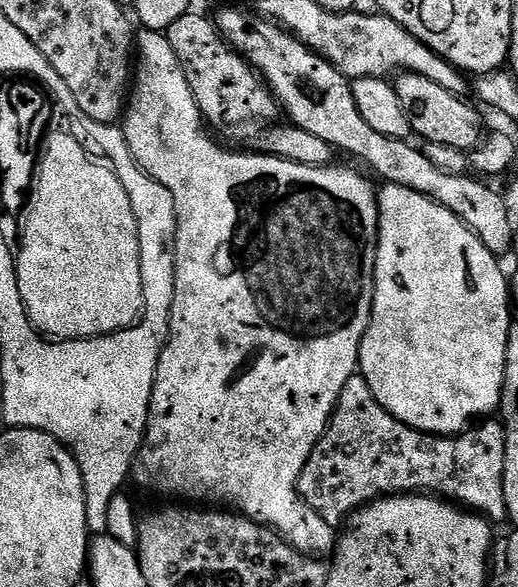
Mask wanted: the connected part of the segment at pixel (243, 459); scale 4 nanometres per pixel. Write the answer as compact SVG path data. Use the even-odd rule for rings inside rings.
M142 29L135 38L135 58L135 81L132 83L131 93L127 99L127 109L123 114L123 123L125 122L125 126L123 125L125 146L137 162L138 168L148 178L153 178L159 184L163 184L163 188L167 188L167 192L171 192L171 196L175 200L175 216L177 217L177 244L175 247L177 251L177 267L175 268L175 296L173 297L173 307L169 313L169 321L167 323L169 343L164 343L161 351L161 359L157 361L157 379L153 382L153 395L151 396L151 404L149 405L149 419L145 425L145 441L141 443L141 451L137 454L136 462L133 463L132 481L134 483L137 481L143 489L150 490L153 494L162 494L165 498L177 497L173 499L184 500L189 504L213 504L209 502L222 502L225 505L222 507L232 508L234 511L240 512L244 517L248 518L249 521L256 522L257 525L272 530L274 534L284 538L290 546L293 546L301 554L306 556L325 556L321 554L327 553L326 555L328 555L335 546L334 527L324 522L306 502L299 500L297 485L301 479L303 468L311 456L311 452L317 447L317 442L329 426L329 418L333 414L333 409L337 407L339 392L343 392L343 384L347 384L347 380L351 380L351 376L358 373L359 370L361 337L365 335L365 329L369 326L369 319L373 316L373 277L375 276L375 260L377 259L378 191L375 189L375 186L373 190L372 184L367 179L360 178L355 171L340 170L340 165L337 164L320 167L316 172L303 172L303 168L298 162L286 162L284 158L275 158L264 152L258 152L258 154L224 154L209 139L208 132L210 133L210 131L203 125L201 110L197 106L197 101L193 99L193 93L187 84L187 76L175 56L175 52L171 48L168 37L159 30Z

